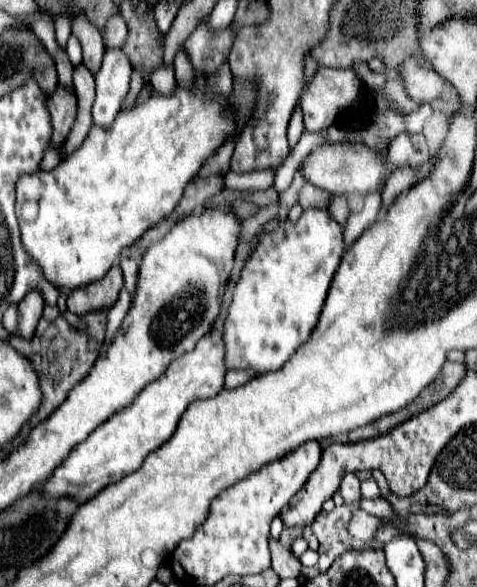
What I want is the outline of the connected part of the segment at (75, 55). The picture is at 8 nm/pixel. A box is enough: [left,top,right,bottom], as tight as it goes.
[66,34,82,65]

